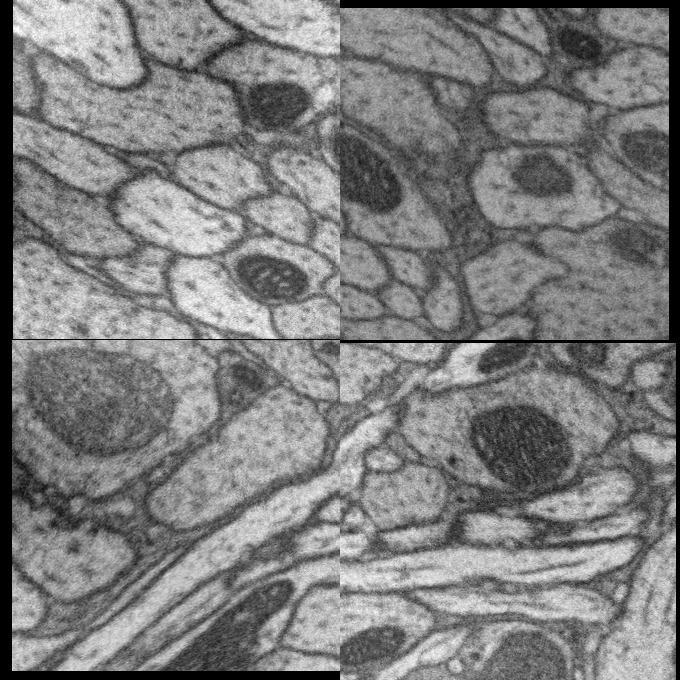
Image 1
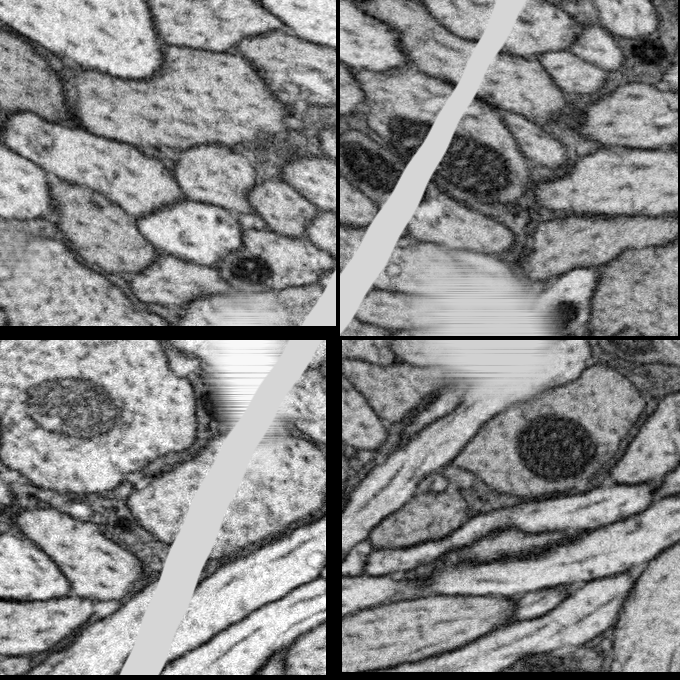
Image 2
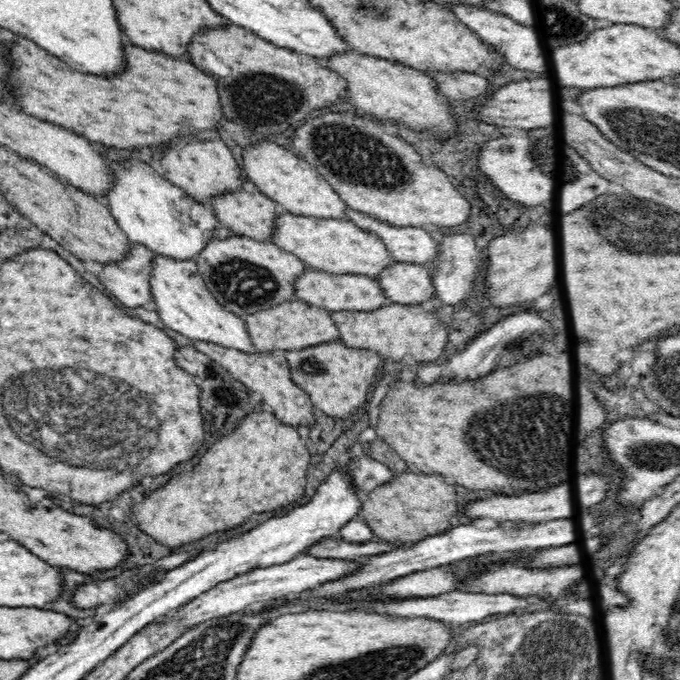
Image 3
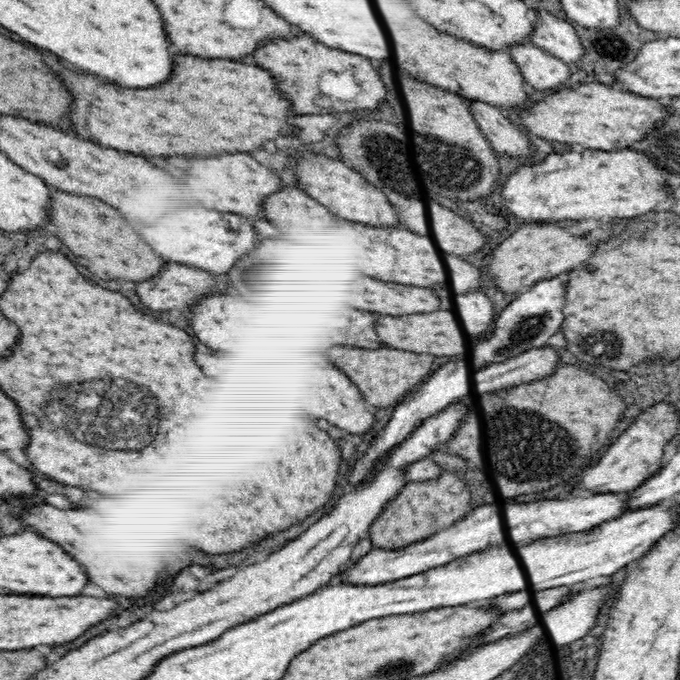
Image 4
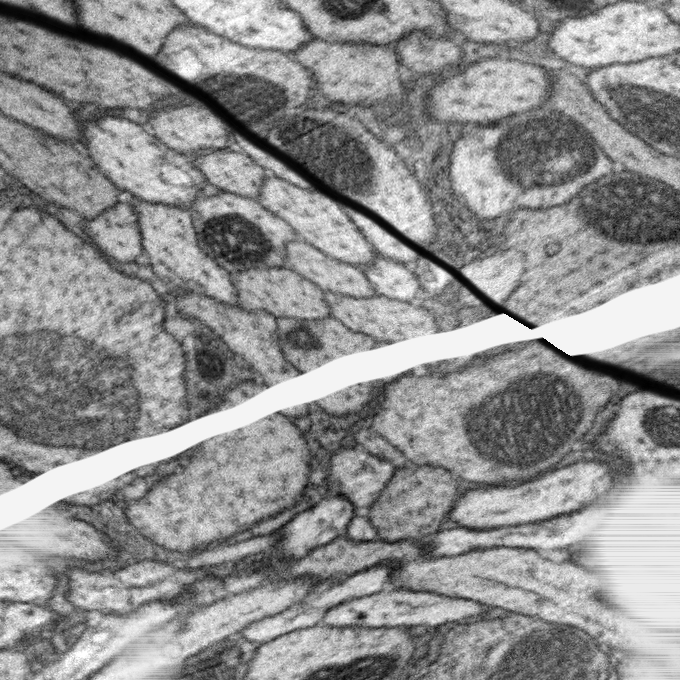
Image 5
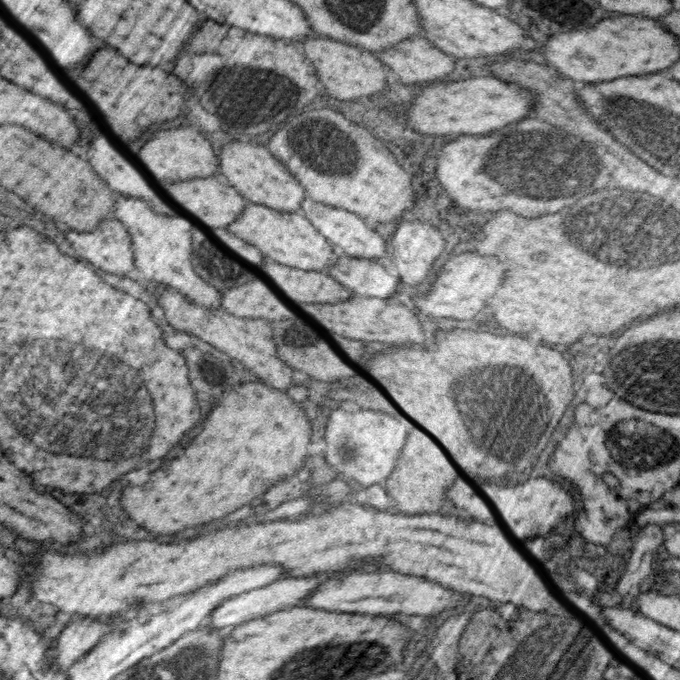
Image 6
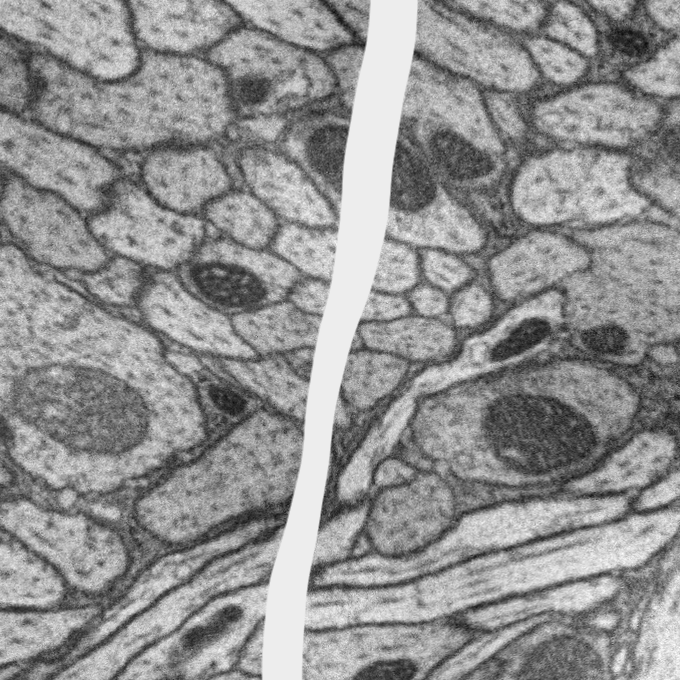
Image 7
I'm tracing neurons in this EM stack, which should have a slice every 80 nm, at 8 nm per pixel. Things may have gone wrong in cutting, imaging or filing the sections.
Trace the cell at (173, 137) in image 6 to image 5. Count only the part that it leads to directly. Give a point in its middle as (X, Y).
(185, 129)

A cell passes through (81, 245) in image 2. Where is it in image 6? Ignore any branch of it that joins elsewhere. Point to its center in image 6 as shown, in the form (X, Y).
(61, 186)

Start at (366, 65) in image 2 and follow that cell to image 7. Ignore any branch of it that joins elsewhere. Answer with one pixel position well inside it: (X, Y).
(288, 9)

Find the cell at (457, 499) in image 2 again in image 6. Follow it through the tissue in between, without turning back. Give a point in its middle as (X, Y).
(430, 461)

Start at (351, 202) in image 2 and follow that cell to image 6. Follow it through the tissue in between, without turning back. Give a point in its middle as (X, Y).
(252, 168)

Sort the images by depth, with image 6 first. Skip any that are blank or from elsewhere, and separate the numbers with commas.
6, 5, 3, 1, 7, 4, 2

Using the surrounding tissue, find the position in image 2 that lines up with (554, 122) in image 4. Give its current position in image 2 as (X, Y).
(577, 121)

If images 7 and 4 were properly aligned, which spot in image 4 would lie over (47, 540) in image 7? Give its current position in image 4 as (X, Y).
(56, 530)

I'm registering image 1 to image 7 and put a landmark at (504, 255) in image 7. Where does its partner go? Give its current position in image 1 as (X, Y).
(482, 260)

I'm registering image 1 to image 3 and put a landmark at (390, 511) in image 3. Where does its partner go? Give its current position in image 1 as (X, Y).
(385, 491)

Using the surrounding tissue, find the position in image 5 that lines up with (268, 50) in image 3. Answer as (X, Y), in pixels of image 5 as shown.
(250, 58)

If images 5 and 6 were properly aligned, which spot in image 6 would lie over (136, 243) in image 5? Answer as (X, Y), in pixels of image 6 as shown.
(136, 264)

